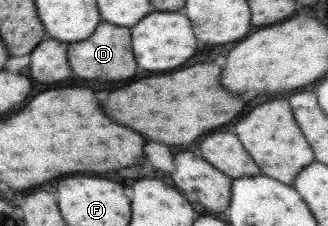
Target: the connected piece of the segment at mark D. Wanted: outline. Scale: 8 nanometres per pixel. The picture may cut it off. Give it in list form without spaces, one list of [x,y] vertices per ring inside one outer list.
[[[101,21],[84,41],[68,45],[68,63],[76,77],[82,79],[128,79],[136,75],[136,61],[130,51],[130,29]]]

